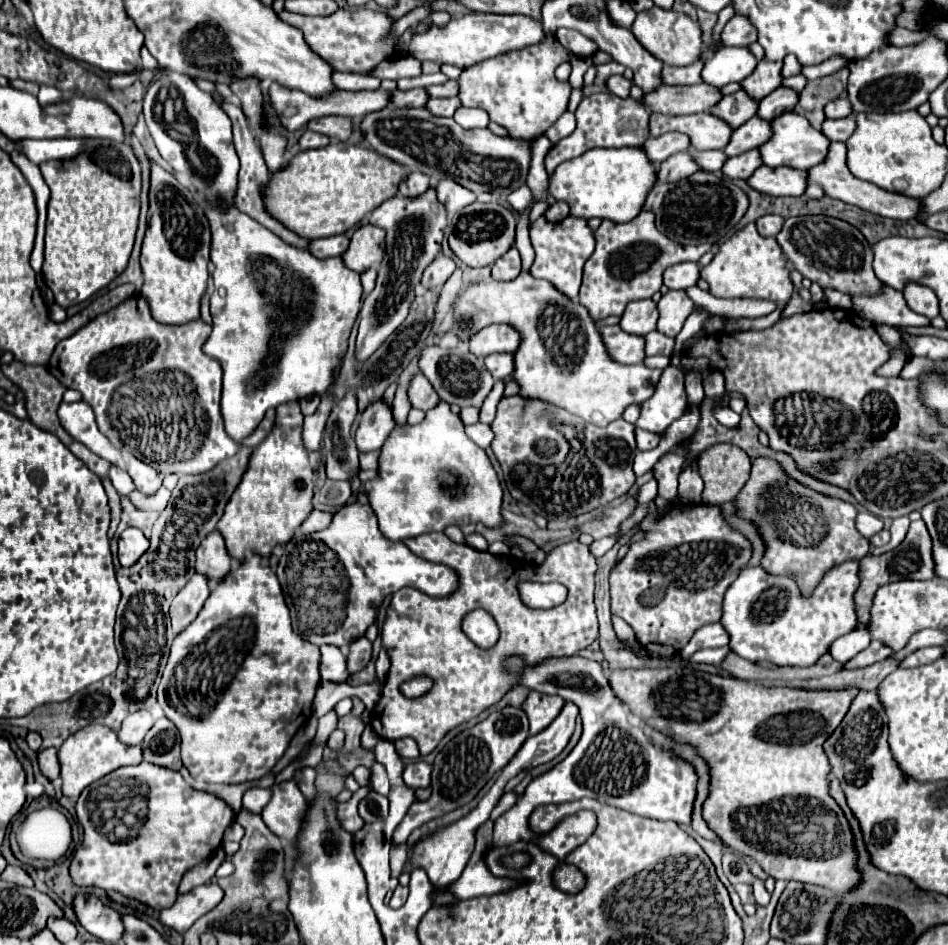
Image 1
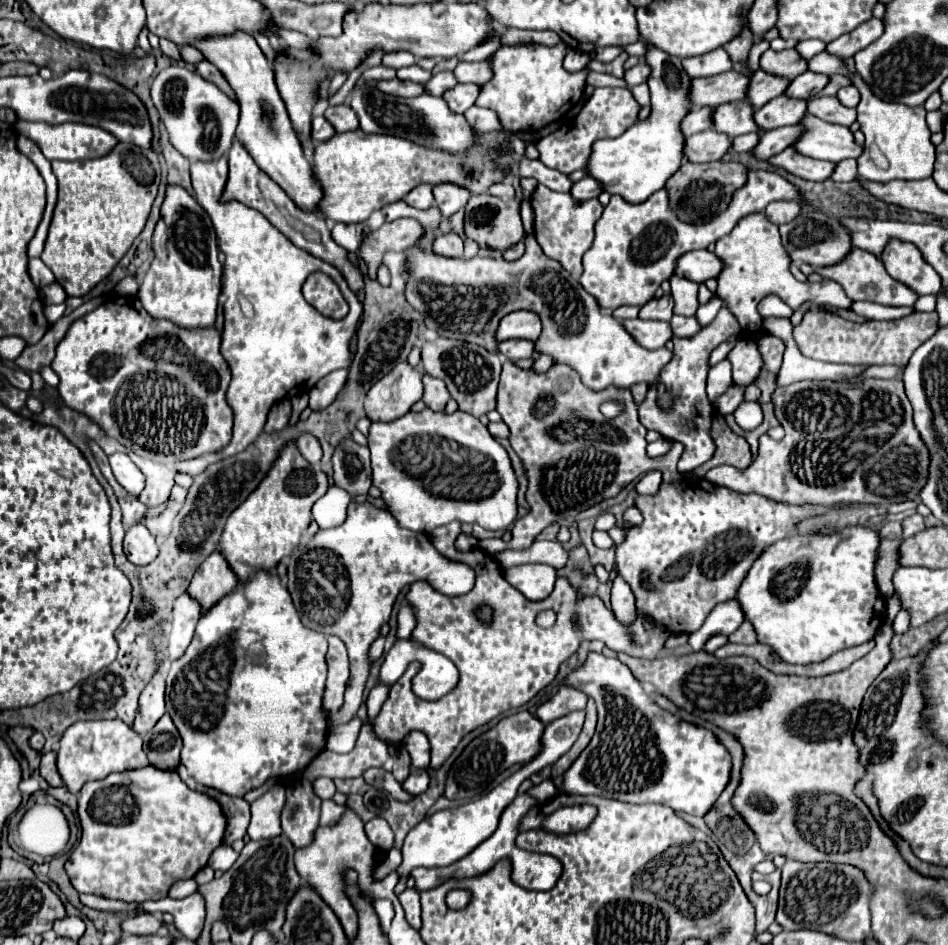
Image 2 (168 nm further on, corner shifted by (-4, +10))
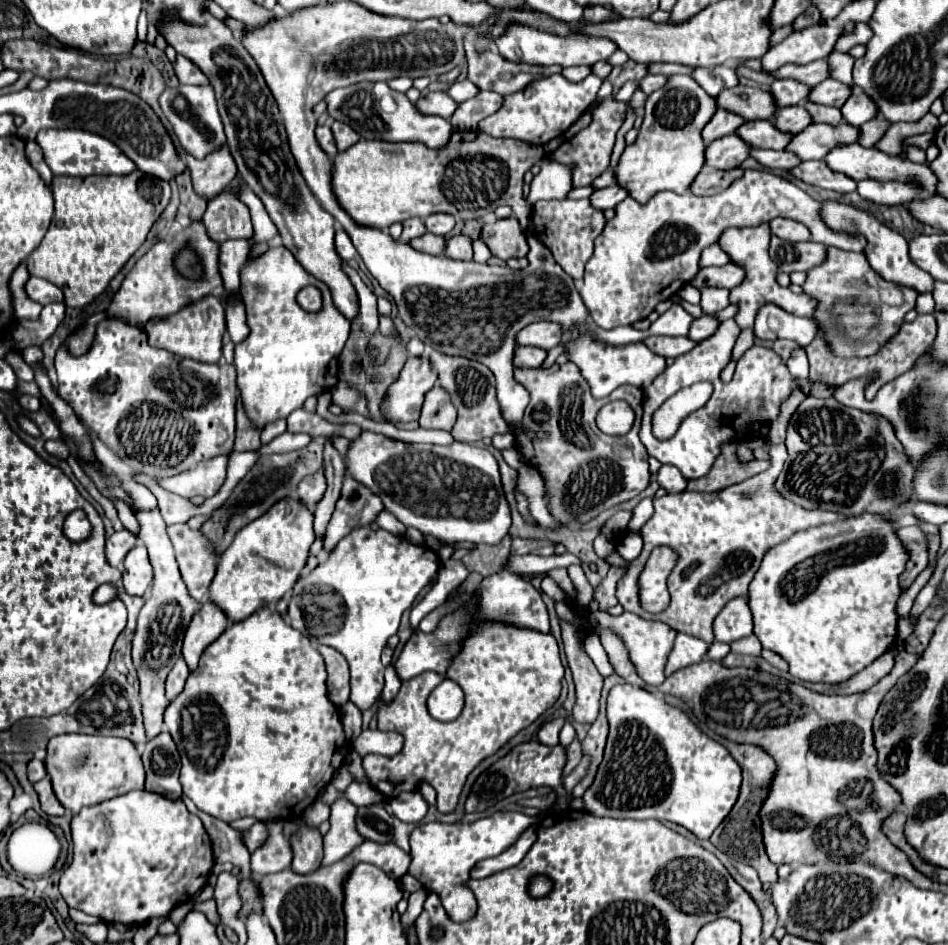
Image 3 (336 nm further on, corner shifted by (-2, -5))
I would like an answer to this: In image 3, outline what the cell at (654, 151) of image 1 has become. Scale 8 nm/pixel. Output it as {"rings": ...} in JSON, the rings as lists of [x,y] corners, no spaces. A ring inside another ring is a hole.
{"rings":[[[720,107],[716,111],[716,115],[710,119],[710,123],[704,127],[702,137],[706,143],[712,143],[714,139],[718,139],[722,135],[734,133],[738,127],[742,127],[742,123],[746,123],[746,119],[742,119],[740,115],[734,115],[732,111],[726,111]]]}

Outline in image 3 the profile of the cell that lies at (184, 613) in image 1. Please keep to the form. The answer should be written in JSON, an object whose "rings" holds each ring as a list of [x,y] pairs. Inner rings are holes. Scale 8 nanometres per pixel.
{"rings":[[[180,659],[174,669],[170,671],[168,679],[166,679],[166,697],[168,701],[174,701],[174,697],[180,695],[184,683],[186,683],[186,677],[188,677],[188,667],[184,663],[184,659]]]}

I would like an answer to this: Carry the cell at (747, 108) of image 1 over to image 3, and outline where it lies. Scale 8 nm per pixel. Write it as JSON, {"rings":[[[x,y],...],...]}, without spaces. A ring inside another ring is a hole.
{"rings":[[[778,79],[772,83],[772,95],[780,107],[800,105],[808,99],[810,89],[812,87],[806,87],[804,83],[798,83],[794,79]]]}

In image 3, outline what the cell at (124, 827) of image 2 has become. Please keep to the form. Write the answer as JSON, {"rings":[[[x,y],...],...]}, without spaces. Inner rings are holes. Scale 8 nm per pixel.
{"rings":[[[130,791],[126,795],[114,797],[110,801],[104,801],[100,805],[84,807],[80,813],[76,813],[72,817],[70,831],[72,831],[72,863],[60,875],[60,893],[62,893],[64,901],[68,903],[68,907],[80,909],[86,915],[100,917],[106,923],[122,923],[122,925],[128,925],[128,927],[136,927],[136,925],[142,925],[142,923],[146,923],[146,921],[150,921],[154,917],[168,915],[176,905],[192,899],[194,893],[200,887],[206,885],[208,875],[210,875],[212,865],[214,865],[214,859],[212,859],[212,843],[210,843],[210,837],[208,837],[206,829],[202,827],[200,819],[196,815],[192,815],[182,801],[170,801],[170,799],[164,799],[162,795],[156,795],[156,793],[150,793],[150,791]]]}

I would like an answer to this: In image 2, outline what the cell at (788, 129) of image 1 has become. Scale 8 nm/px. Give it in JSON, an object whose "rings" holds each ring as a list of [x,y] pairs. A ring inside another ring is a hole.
{"rings":[[[808,112],[804,114],[804,120],[800,120],[800,126],[804,126],[804,132],[800,134],[800,140],[792,144],[792,148],[796,148],[796,152],[802,156],[836,164],[844,158],[858,158],[862,152],[862,146],[854,142],[854,136],[848,128],[828,124]]]}

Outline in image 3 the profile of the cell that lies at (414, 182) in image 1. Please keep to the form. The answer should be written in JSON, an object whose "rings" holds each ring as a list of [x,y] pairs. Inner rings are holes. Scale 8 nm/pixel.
{"rings":[[[414,217],[414,219],[408,219],[404,221],[404,231],[400,235],[400,241],[402,243],[410,243],[410,239],[416,239],[416,237],[422,237],[426,233],[426,227],[424,227],[424,221]]]}

